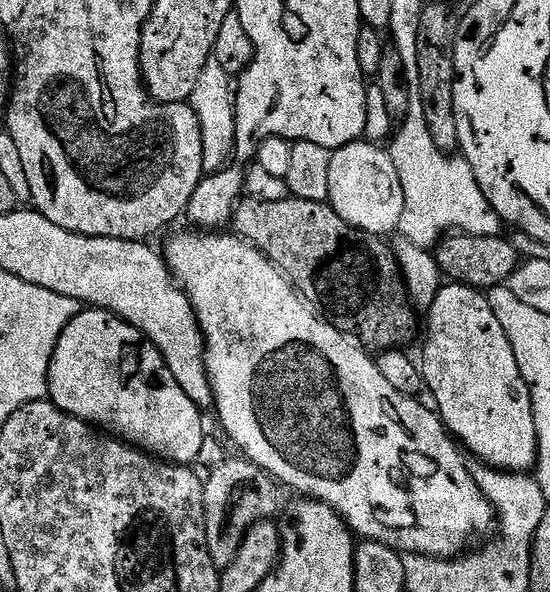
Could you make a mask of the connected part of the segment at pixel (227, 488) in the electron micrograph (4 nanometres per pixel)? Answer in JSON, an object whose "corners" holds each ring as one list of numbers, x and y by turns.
{"corners":[[227,459,216,469,207,474,204,481,204,530,206,531,206,547,214,567,221,571,230,567,242,547,248,532,258,524,259,521,279,518,279,513,284,508,287,510,289,490,281,485,275,477,271,477,264,469,259,469,256,464,247,459,233,461]]}

